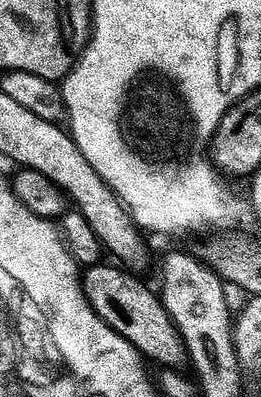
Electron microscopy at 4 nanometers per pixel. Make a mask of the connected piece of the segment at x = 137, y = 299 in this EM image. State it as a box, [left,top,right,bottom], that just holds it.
[82,265,186,367]

